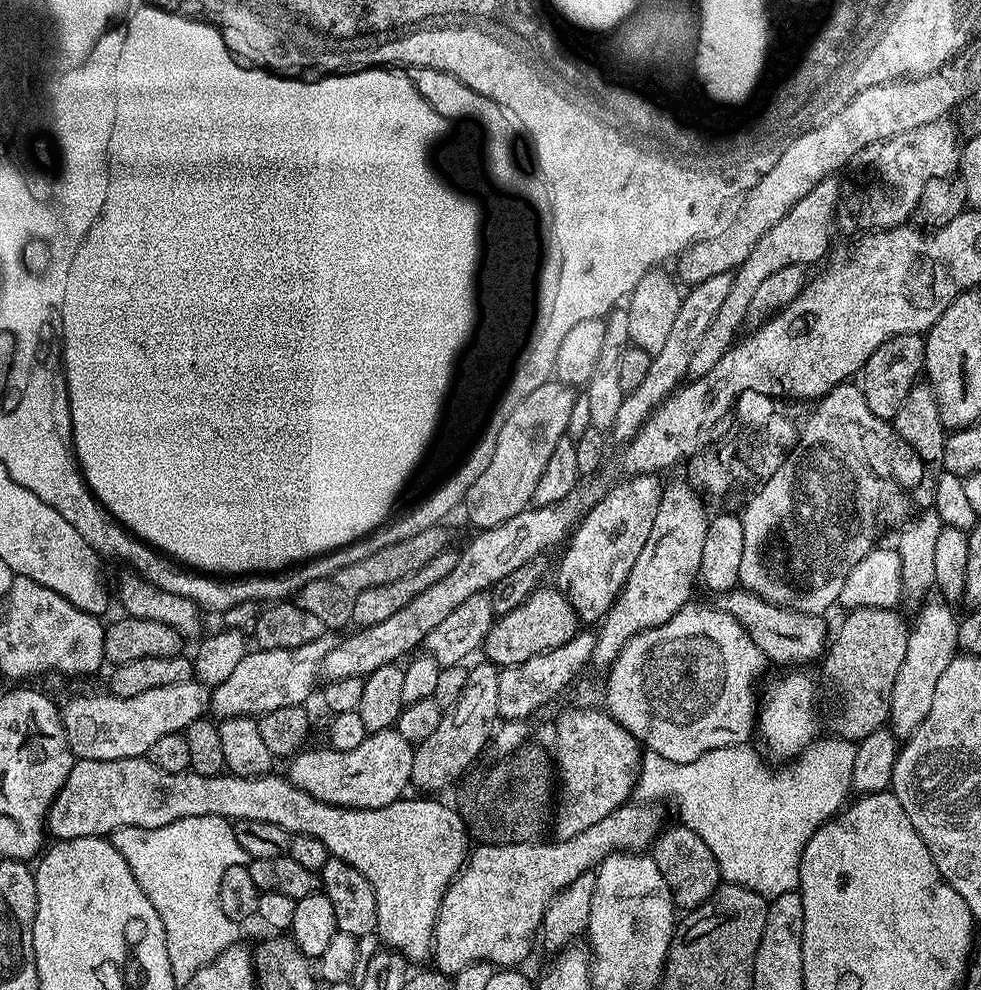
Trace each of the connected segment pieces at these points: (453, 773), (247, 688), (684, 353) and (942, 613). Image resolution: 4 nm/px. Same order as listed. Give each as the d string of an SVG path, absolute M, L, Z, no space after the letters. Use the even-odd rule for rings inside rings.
M483 662L484 664L471 665L468 668L468 681L466 682L466 690L462 690L462 698L458 698L458 702L453 708L447 709L442 718L442 722L438 722L438 726L434 730L434 734L430 734L430 738L426 738L426 742L415 745L412 753L412 777L410 779L411 787L417 788L420 794L440 794L447 784L452 784L476 759L480 756L480 751L484 747L489 747L490 741L494 736L494 729L498 724L500 711L498 710L498 678L500 677L500 668L491 662Z
M325 634L316 641L310 642L308 645L298 646L294 649L266 649L261 650L252 650L249 651L247 656L242 658L242 662L238 662L237 668L234 670L234 674L230 674L230 678L226 678L226 682L215 685L210 692L210 708L214 713L217 712L217 717L223 718L226 716L251 716L253 718L259 718L265 716L270 710L282 710L282 706L294 706L295 704L303 705L305 703L304 699L312 692L312 687L316 684L316 675L319 677L321 675L322 669L324 667L324 659L326 654L330 654L330 650L334 650L336 644L338 643L337 637L332 637L335 635Z
M725 273L710 277L703 282L695 283L683 295L681 299L678 314L674 318L674 323L670 326L670 331L666 336L659 350L653 353L646 377L642 384L632 392L627 393L622 405L618 408L617 417L614 418L610 434L614 436L618 444L628 443L636 436L637 431L648 420L649 414L665 399L679 387L679 384L685 379L689 368L689 358L692 348L700 340L702 334L709 328L713 316L718 312L719 306L726 298L726 293L732 285L731 273Z
M925 603L920 614L911 623L906 642L906 658L902 658L902 667L898 669L898 678L894 678L894 690L890 694L890 710L888 720L890 730L897 738L907 738L912 731L930 714L930 705L934 703L934 690L938 686L938 678L942 678L942 670L950 666L950 662L958 654L958 616L951 612L949 605Z

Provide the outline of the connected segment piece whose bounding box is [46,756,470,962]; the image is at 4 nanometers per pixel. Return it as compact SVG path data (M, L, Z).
M142 756L117 760L76 760L70 774L58 790L56 801L50 806L46 832L53 841L82 838L83 836L111 837L119 828L157 828L182 818L222 816L229 822L249 820L270 822L282 826L292 836L318 838L326 846L329 857L346 862L366 877L374 886L374 902L378 902L378 922L375 935L385 940L387 947L400 953L405 960L428 960L432 955L432 939L436 929L438 910L449 884L460 875L470 855L470 837L464 819L455 807L447 808L436 798L401 798L381 808L339 808L318 802L304 790L294 786L283 775L269 774L242 778L231 774L203 776L194 771L166 774Z

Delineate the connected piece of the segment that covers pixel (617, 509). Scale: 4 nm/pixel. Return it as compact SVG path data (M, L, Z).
M632 474L624 479L628 480L614 485L580 517L563 545L564 553L556 568L555 588L576 611L577 621L584 623L585 620L588 626L603 620L612 608L613 601L628 581L638 554L642 554L642 546L646 546L646 538L650 538L654 514L658 514L661 481L656 481L659 479L652 474Z

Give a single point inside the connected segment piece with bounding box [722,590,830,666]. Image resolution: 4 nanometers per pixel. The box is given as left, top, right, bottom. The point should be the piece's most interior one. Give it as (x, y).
(792, 636)

